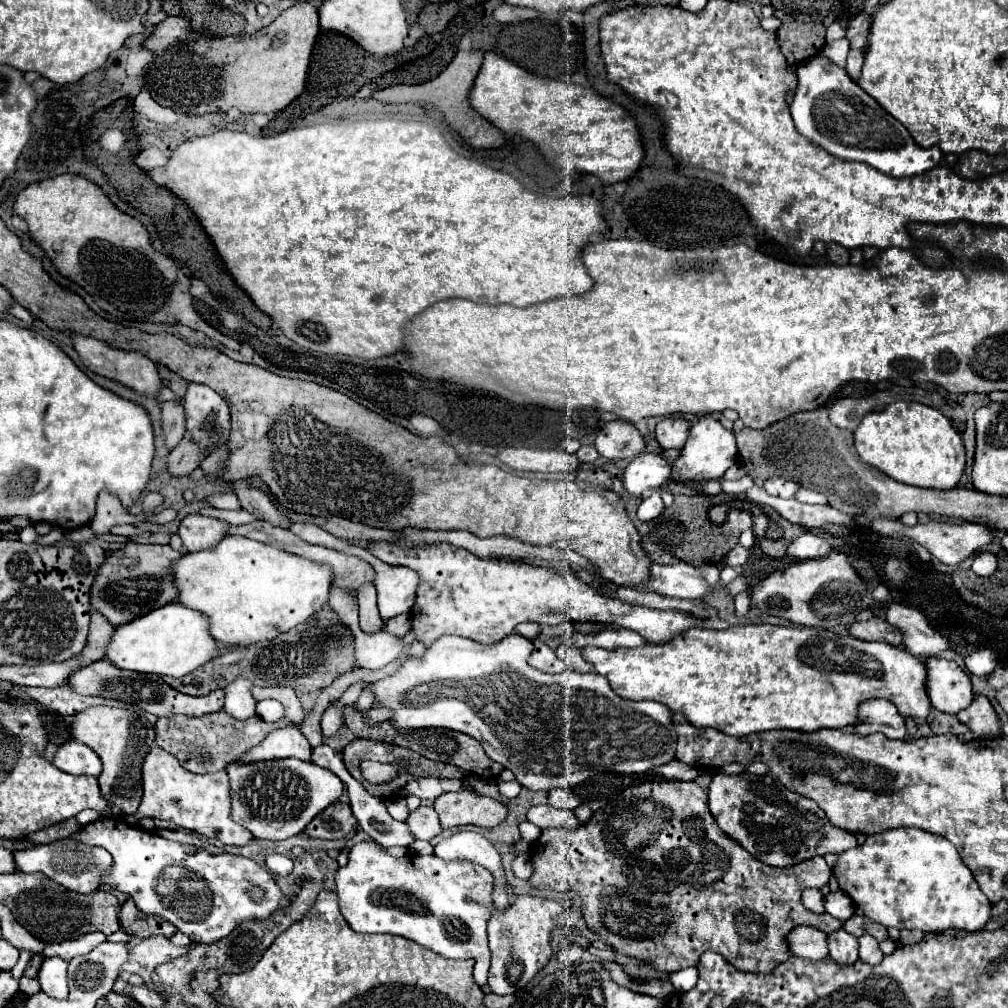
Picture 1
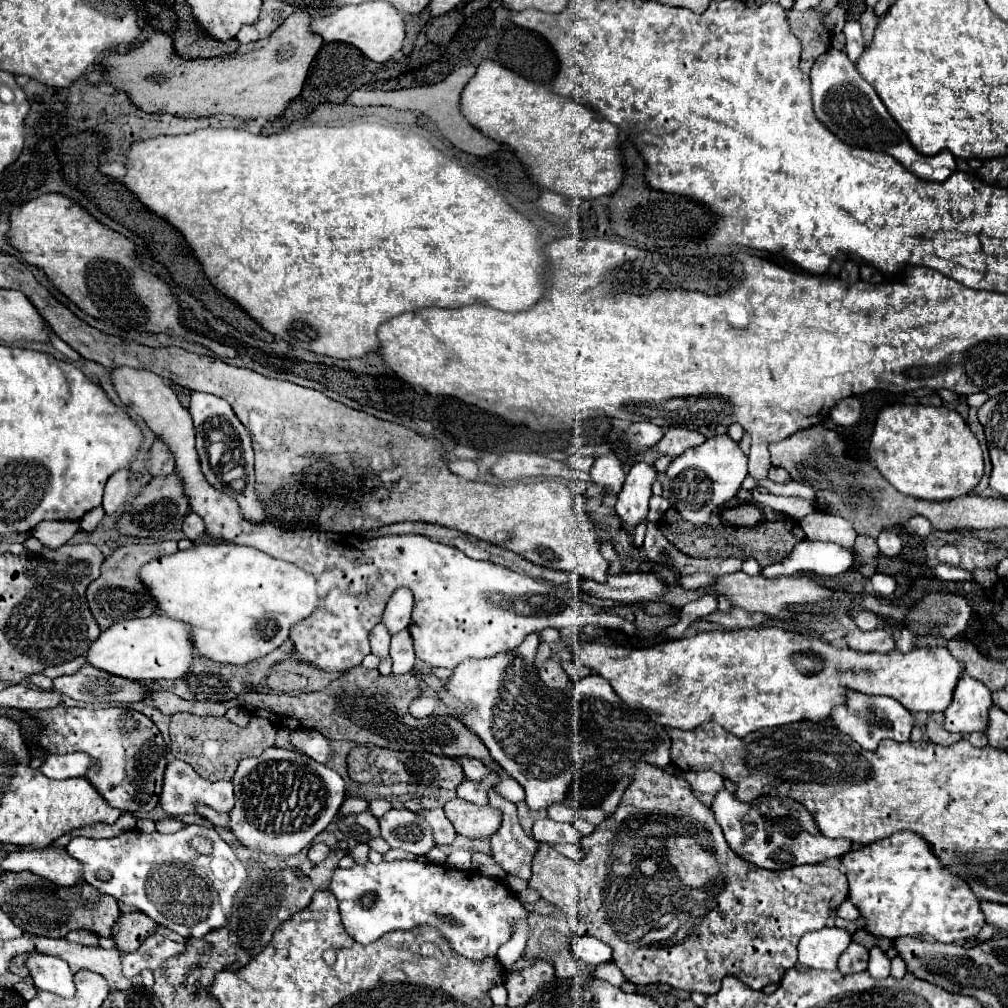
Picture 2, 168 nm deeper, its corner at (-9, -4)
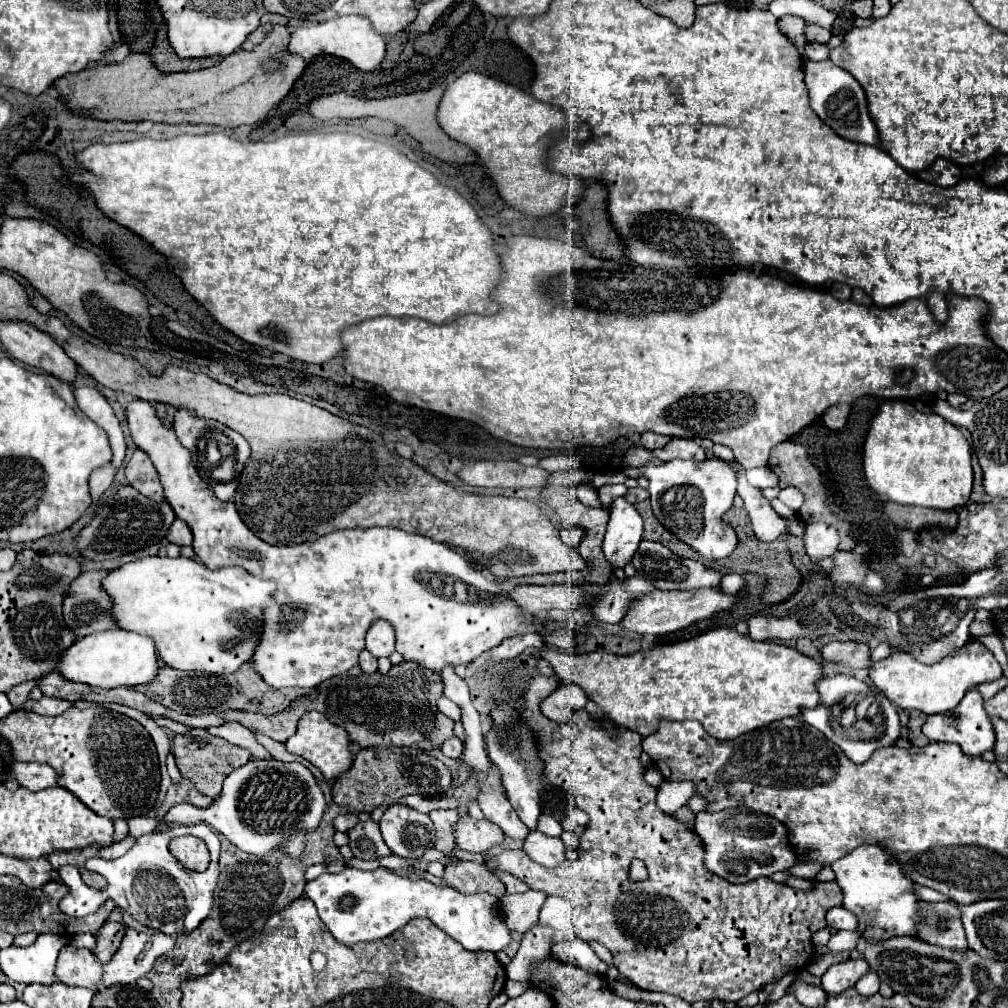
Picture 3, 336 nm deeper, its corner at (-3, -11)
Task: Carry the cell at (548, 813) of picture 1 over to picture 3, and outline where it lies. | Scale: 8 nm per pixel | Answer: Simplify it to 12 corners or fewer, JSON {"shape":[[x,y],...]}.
{"shape":[[533,830],[523,850],[537,864],[565,862],[565,842]]}

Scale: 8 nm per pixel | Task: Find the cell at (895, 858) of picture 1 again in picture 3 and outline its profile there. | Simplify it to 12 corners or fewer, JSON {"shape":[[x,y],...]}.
{"shape":[[863,844],[831,864],[859,940],[915,936],[923,920],[915,882],[889,850]]}

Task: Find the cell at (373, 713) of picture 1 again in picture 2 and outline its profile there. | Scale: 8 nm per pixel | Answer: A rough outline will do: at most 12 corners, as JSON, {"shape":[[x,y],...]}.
{"shape":[[437,695],[419,697],[411,705],[411,715],[427,717],[443,701]]}

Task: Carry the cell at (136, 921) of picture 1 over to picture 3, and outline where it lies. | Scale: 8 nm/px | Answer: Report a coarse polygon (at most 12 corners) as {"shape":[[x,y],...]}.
{"shape":[[105,922],[95,934],[95,956],[105,964],[119,950],[127,926]]}

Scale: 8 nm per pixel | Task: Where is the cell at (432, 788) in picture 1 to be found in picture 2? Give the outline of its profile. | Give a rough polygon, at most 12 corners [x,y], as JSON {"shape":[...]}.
{"shape":[[495,773],[481,781],[463,781],[457,797],[487,805],[487,791],[497,781]]}

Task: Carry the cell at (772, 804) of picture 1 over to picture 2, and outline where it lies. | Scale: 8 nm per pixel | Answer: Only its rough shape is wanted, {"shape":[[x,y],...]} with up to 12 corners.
{"shape":[[793,799],[711,803],[729,847],[781,871],[841,857]]}

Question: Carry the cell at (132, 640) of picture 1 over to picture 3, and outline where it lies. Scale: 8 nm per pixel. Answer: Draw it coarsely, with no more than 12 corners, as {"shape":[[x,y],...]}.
{"shape":[[123,628],[79,638],[59,662],[73,682],[149,684],[153,638]]}

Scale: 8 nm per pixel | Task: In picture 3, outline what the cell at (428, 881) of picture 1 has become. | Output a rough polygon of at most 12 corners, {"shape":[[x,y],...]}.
{"shape":[[383,866],[307,882],[343,946],[429,918],[469,952],[511,930],[487,892]]}

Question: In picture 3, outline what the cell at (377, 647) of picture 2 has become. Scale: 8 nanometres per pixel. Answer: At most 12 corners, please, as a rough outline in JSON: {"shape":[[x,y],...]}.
{"shape":[[363,650],[359,666],[365,674],[377,672],[377,658]]}

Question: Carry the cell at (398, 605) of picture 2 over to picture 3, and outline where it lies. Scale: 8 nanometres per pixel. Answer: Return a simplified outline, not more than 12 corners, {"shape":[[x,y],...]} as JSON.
{"shape":[[387,620],[367,630],[367,650],[375,656],[395,652],[395,630]]}

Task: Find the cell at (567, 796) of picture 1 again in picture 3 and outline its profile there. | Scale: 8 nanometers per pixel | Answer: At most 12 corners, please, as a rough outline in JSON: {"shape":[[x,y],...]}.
{"shape":[[553,816],[539,818],[537,830],[547,836],[561,836],[563,832]]}

